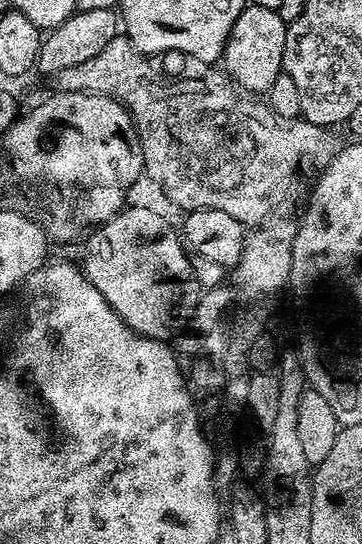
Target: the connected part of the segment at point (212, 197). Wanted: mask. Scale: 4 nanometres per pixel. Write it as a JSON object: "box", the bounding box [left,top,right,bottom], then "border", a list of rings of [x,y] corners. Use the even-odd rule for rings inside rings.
{"box":[52,36,342,228],"border":[[[119,36],[108,43],[100,52],[96,52],[96,56],[84,60],[81,64],[71,64],[69,68],[60,68],[60,72],[56,72],[52,76],[54,82],[53,89],[55,91],[63,90],[64,92],[88,92],[89,94],[103,94],[109,98],[114,98],[130,113],[134,121],[134,127],[138,133],[138,140],[142,155],[144,156],[144,164],[142,169],[145,177],[151,178],[156,185],[162,189],[162,194],[174,206],[179,206],[182,212],[192,210],[203,210],[204,208],[218,208],[220,212],[228,212],[228,216],[233,216],[235,220],[240,220],[243,228],[258,228],[263,224],[269,223],[273,214],[278,214],[281,210],[290,210],[298,201],[301,203],[304,198],[304,190],[302,194],[302,167],[318,166],[324,168],[335,158],[342,147],[342,140],[334,134],[335,131],[314,125],[303,118],[278,118],[276,112],[272,112],[272,108],[268,103],[258,96],[251,96],[249,93],[243,92],[239,87],[235,86],[233,81],[225,73],[219,72],[211,78],[194,78],[191,82],[165,82],[162,78],[154,78],[154,66],[147,55],[141,54],[136,49],[130,39],[125,36]]]}

